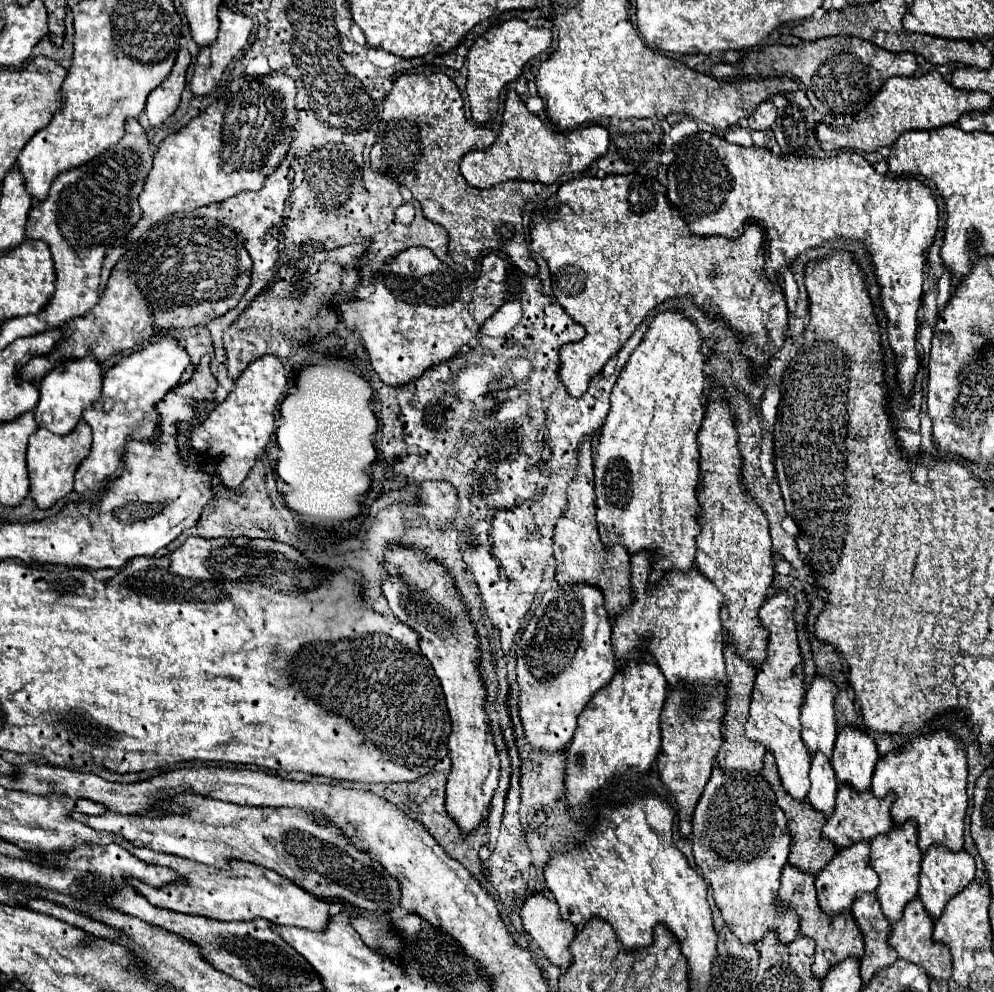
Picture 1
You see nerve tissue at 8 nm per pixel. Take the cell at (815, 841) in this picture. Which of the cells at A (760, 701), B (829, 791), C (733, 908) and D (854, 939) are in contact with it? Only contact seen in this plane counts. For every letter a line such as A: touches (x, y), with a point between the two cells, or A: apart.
A: touches (780, 778)
B: touches (816, 809)
C: touches (782, 811)
D: touches (801, 869)

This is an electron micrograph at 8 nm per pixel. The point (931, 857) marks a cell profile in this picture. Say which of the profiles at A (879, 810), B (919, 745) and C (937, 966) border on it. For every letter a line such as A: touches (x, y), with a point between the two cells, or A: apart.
A: apart
B: touches (945, 846)
C: touches (925, 908)

